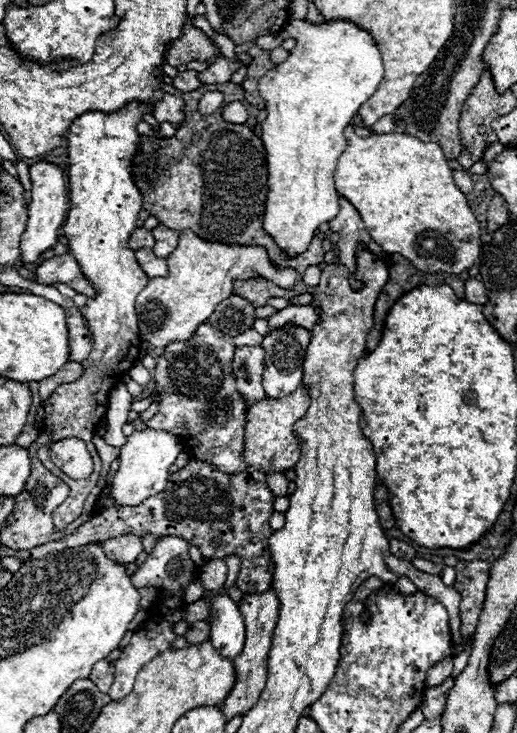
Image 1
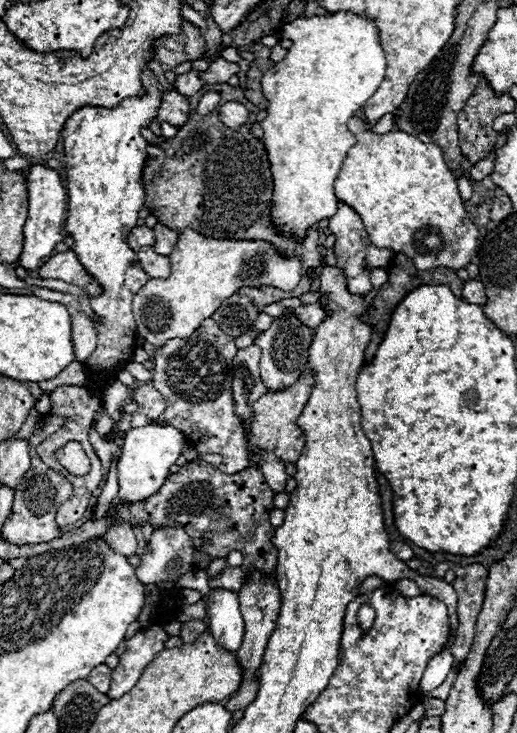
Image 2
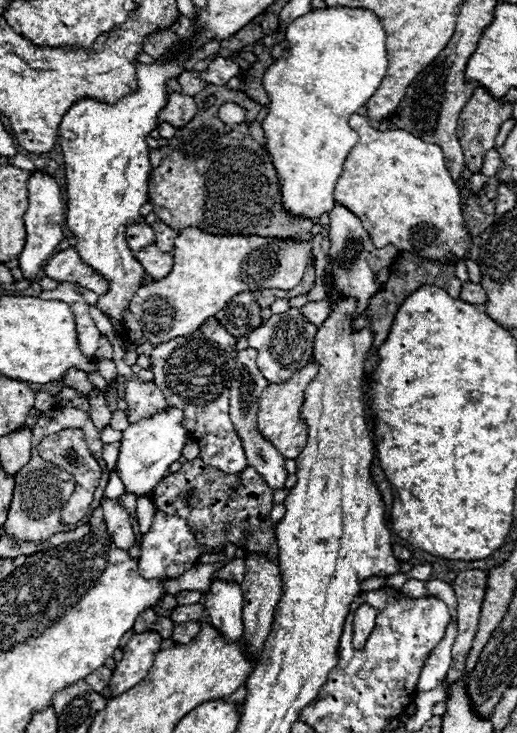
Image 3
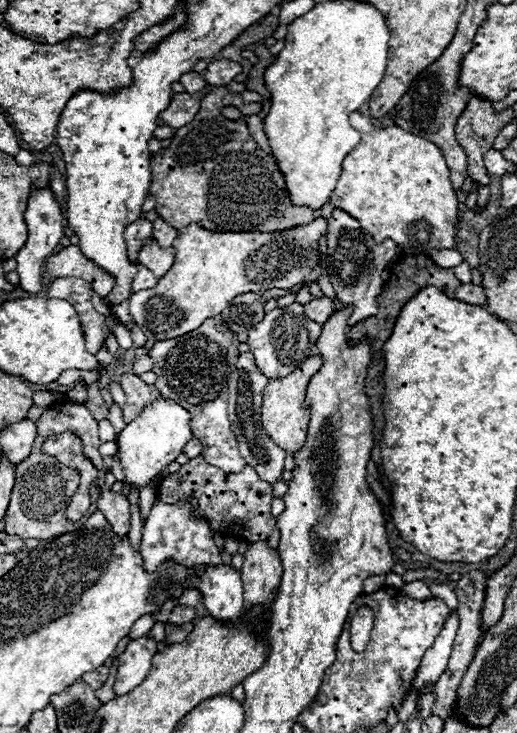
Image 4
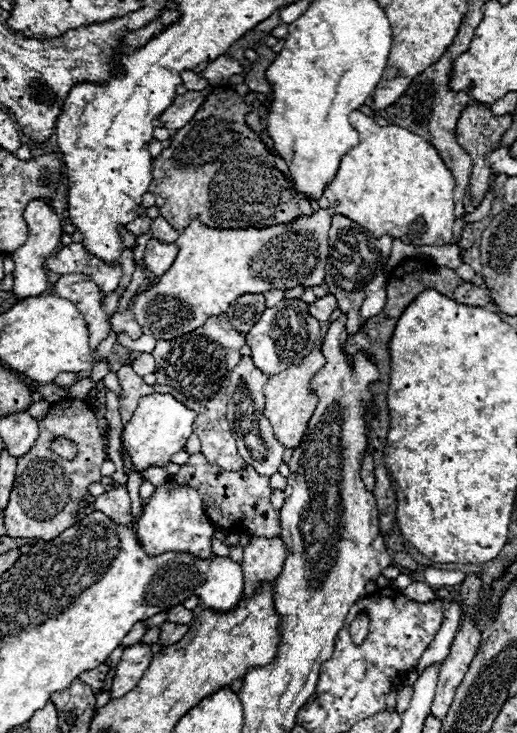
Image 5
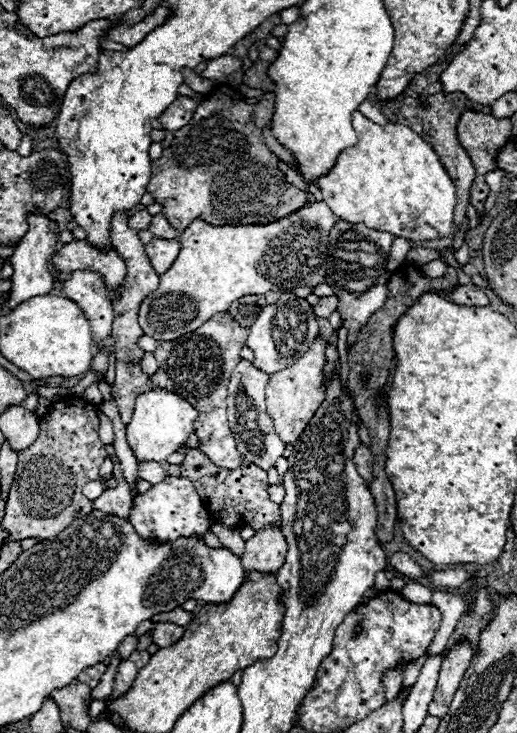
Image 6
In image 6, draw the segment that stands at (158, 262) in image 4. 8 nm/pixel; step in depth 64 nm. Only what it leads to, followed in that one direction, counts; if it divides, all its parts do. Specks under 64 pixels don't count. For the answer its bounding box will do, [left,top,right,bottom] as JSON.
[146,238,180,274]

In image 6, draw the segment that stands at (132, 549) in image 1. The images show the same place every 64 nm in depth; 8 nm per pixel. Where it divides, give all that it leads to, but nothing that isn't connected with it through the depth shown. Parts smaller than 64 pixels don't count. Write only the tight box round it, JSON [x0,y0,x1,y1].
[94,454,132,518]

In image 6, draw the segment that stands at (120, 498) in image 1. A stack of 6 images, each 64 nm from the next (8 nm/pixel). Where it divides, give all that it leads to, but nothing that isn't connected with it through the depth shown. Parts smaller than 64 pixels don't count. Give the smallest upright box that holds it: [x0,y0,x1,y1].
[126,386,200,462]

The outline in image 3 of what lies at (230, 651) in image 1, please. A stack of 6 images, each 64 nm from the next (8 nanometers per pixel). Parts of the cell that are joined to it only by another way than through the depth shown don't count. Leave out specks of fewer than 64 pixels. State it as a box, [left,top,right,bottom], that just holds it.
[204,580,242,642]

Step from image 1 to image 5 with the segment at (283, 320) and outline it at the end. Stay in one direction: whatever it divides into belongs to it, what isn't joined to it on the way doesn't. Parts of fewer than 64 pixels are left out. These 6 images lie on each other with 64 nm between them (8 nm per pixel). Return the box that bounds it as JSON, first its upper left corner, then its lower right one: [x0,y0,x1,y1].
[310,294,336,322]

